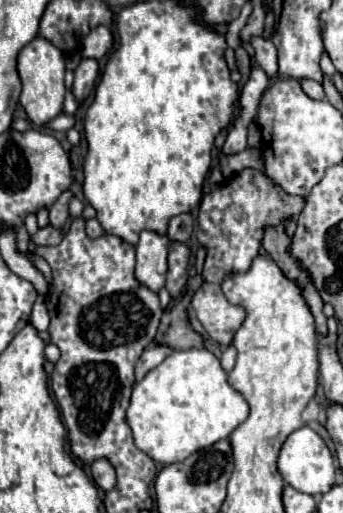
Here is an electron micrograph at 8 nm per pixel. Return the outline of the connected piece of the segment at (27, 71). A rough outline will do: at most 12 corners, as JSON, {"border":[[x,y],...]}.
{"border":[[37,36],[19,52],[19,104],[37,126],[63,110],[65,58]]}

